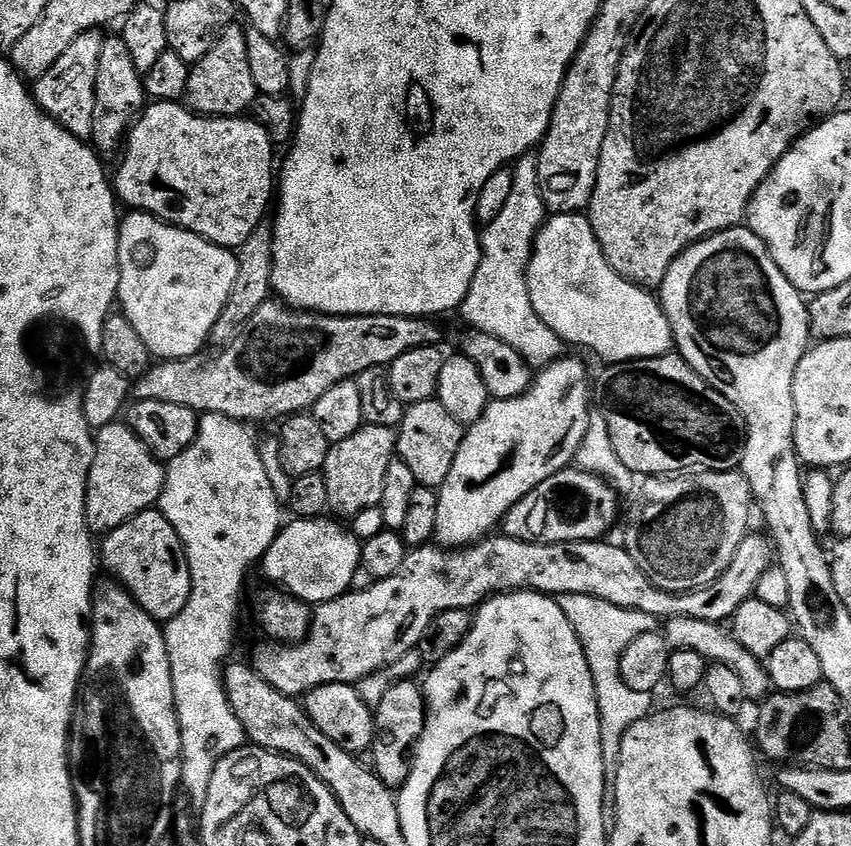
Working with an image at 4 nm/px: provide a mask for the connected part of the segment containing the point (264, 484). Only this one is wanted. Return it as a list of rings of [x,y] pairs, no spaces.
[[[203,413],[200,416],[200,431],[192,445],[178,454],[178,458],[167,461],[164,489],[158,501],[159,512],[166,518],[166,522],[170,522],[170,526],[174,526],[182,542],[192,583],[186,606],[173,620],[163,625],[163,630],[170,654],[174,702],[182,734],[180,779],[183,791],[188,791],[189,798],[196,806],[203,805],[206,790],[210,790],[210,778],[214,778],[218,762],[226,754],[246,744],[242,722],[238,722],[238,714],[234,714],[224,689],[222,665],[229,659],[228,647],[236,640],[236,615],[240,612],[244,567],[263,559],[282,527],[282,502],[278,494],[274,494],[274,486],[270,486],[270,474],[266,474],[266,466],[262,466],[260,445],[257,437],[252,437],[251,431],[253,429],[247,423],[231,420],[222,414]]]

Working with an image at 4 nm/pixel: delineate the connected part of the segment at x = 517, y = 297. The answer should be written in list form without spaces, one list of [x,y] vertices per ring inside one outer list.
[[[522,156],[512,168],[510,199],[498,213],[498,218],[483,229],[478,274],[474,274],[474,282],[470,282],[470,290],[458,309],[459,315],[464,315],[465,322],[469,324],[469,329],[498,338],[517,352],[533,370],[549,368],[555,360],[563,360],[566,356],[564,339],[554,334],[542,318],[538,318],[528,289],[528,263],[532,257],[532,247],[536,244],[536,235],[544,227],[545,219],[536,156]]]

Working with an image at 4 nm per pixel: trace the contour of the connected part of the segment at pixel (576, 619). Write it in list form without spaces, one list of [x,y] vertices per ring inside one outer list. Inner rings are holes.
[[[561,596],[559,602],[562,614],[570,618],[570,626],[574,626],[574,634],[578,634],[578,642],[582,642],[582,650],[594,678],[594,694],[598,698],[602,730],[604,774],[605,777],[614,778],[618,774],[626,730],[630,730],[634,722],[642,722],[642,718],[653,711],[650,692],[630,690],[630,686],[626,686],[622,678],[622,656],[626,654],[626,648],[630,646],[630,642],[634,642],[634,638],[642,638],[642,634],[657,631],[658,622],[650,614],[638,614],[634,610],[602,602],[593,596]]]

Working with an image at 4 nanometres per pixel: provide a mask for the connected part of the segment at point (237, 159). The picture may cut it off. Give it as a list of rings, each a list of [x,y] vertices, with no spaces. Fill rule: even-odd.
[[[152,102],[140,113],[126,137],[120,169],[116,176],[114,172],[114,191],[125,209],[149,212],[165,224],[185,228],[220,248],[235,250],[254,234],[259,224],[265,223],[267,212],[269,215],[274,200],[272,151],[272,139],[251,118],[202,116],[180,102]]]

